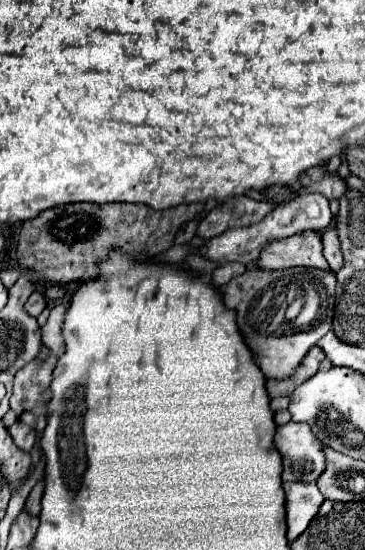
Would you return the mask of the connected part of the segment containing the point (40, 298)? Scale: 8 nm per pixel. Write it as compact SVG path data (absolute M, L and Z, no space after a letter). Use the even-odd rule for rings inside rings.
M34 291L34 293L30 295L30 299L26 301L26 305L24 305L24 309L28 311L28 315L32 315L32 317L38 317L38 315L44 311L44 307L46 307L46 299L44 299L44 295L38 293L38 291Z

